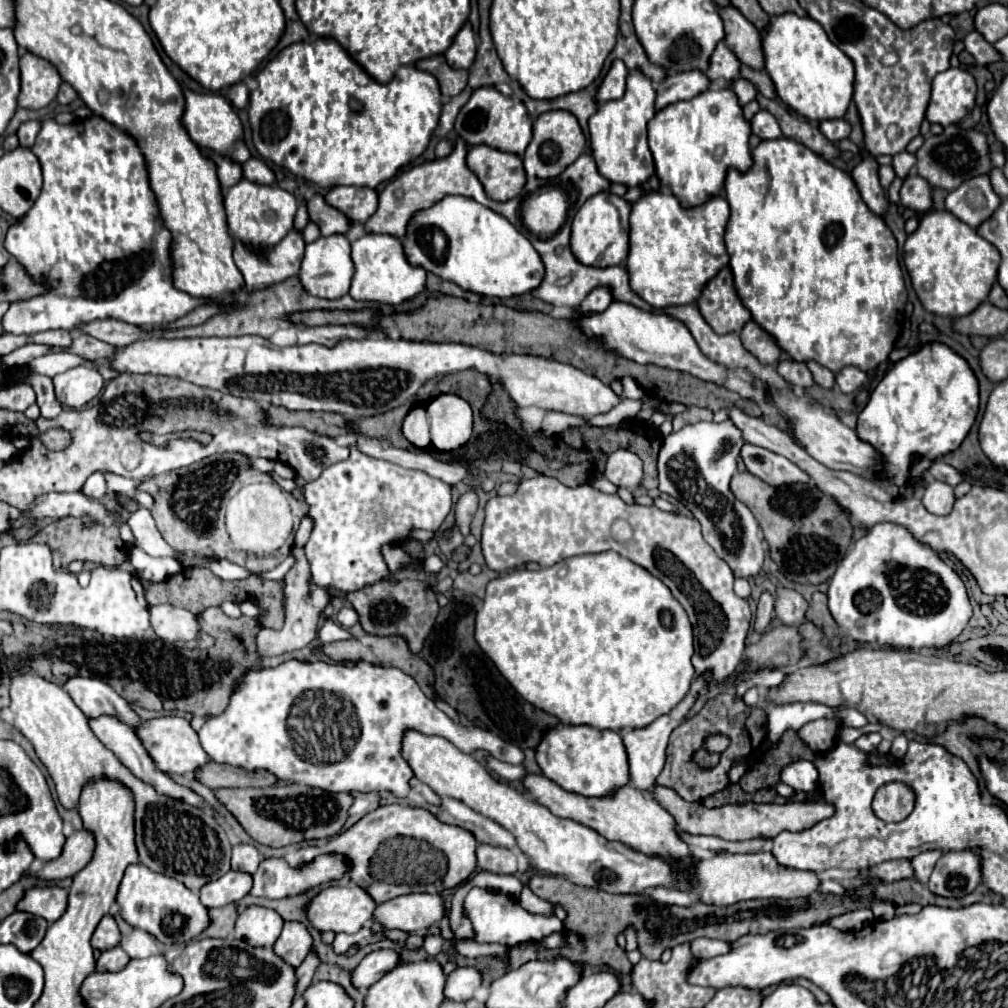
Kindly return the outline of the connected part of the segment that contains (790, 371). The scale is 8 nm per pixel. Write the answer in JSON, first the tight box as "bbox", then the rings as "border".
{"bbox":[776,360,814,388],"border":[[[786,360],[786,362],[780,362],[780,364],[776,366],[776,370],[778,370],[778,374],[780,374],[786,382],[790,382],[790,384],[794,384],[794,386],[808,388],[808,386],[814,384],[812,374],[810,374],[810,370],[806,368],[804,362]]]}

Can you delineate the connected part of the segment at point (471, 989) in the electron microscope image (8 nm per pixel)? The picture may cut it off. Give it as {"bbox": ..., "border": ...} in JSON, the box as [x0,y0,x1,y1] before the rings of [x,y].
{"bbox":[446,966,482,1002],"border":[[[460,966],[448,976],[446,984],[446,998],[454,1002],[466,1002],[474,996],[476,988],[482,984],[482,972],[472,966]]]}

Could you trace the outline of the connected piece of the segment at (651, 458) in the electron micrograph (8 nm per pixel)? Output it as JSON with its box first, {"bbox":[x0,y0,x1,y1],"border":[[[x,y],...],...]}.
{"bbox":[562,418,662,490],"border":[[[632,418],[632,420],[626,420],[618,426],[610,426],[610,428],[594,428],[594,426],[580,426],[580,428],[568,428],[562,432],[562,440],[568,442],[570,446],[574,448],[582,448],[582,440],[586,442],[586,446],[590,450],[602,450],[604,454],[610,454],[614,450],[620,450],[620,448],[626,448],[626,450],[632,450],[634,454],[638,454],[644,462],[644,480],[642,480],[642,488],[650,490],[650,488],[658,488],[658,472],[656,472],[656,458],[658,458],[658,450],[662,446],[662,434],[656,426],[652,426],[650,422],[644,422],[644,420],[638,420],[638,418]]]}

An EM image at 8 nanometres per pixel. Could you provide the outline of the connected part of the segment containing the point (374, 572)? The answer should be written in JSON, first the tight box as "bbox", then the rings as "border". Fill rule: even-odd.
{"bbox":[302,442,452,596],"border":[[[356,442],[350,444],[350,456],[334,466],[326,468],[316,480],[306,482],[302,488],[302,498],[308,504],[308,516],[314,520],[310,540],[306,542],[306,558],[310,562],[310,580],[322,588],[328,596],[336,590],[354,592],[362,586],[374,584],[390,576],[390,570],[382,558],[382,546],[386,544],[404,544],[409,534],[416,528],[436,532],[448,512],[452,510],[450,484],[428,476],[420,470],[408,470],[386,460],[366,456],[358,450]]]}

